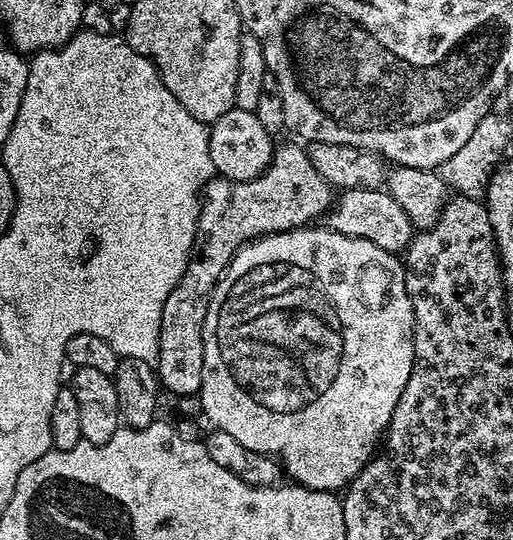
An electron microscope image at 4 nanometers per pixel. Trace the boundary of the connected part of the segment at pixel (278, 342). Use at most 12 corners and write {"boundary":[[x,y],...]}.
{"boundary":[[323,225],[220,277],[212,428],[338,492],[405,393],[400,256]]}

